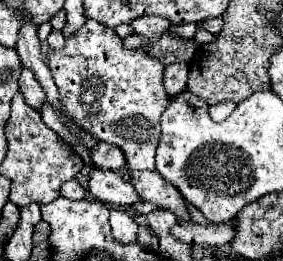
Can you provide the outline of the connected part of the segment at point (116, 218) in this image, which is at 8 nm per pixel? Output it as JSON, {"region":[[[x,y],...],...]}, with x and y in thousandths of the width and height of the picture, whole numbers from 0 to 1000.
{"region":[[[396,805],[389,866],[396,866],[396,904],[410,927],[466,935],[488,920],[488,858],[445,805]]]}

